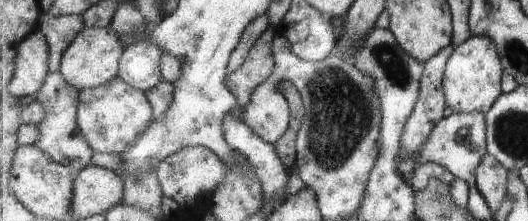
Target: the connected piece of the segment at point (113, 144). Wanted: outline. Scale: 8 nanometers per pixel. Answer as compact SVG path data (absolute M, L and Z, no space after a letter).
M120 77L99 88L85 89L80 93L78 123L80 131L94 152L123 155L148 132L154 120L154 110L148 95L142 90L133 88Z

